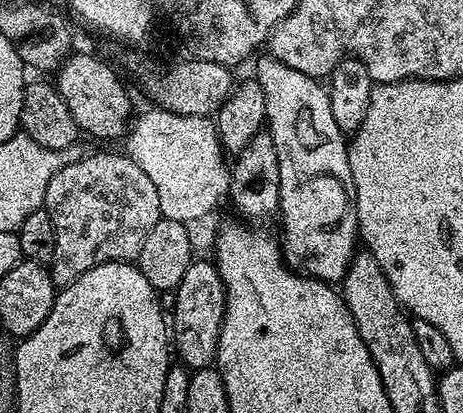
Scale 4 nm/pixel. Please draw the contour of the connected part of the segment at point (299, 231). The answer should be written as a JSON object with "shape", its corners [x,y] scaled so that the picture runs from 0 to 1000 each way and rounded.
{"shape":[[[583,133],[553,153],[546,186],[572,220],[575,300],[598,356],[611,627],[624,651],[689,680],[739,676],[771,610],[775,533],[749,373],[754,341],[719,288],[708,218],[683,189],[633,172]]]}

